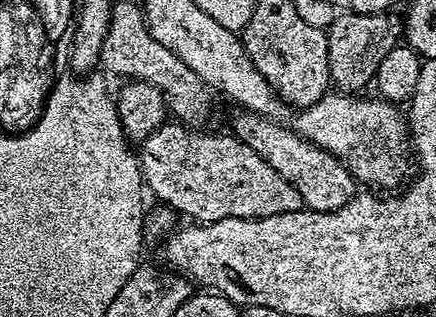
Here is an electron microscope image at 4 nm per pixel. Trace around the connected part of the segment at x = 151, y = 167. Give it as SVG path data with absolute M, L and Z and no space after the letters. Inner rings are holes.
M164 122L156 128L154 132L146 138L146 140L140 141L139 144L139 163L141 165L141 178L146 189L149 188L158 196L160 203L164 207L173 209L174 213L180 214L181 212L185 216L190 216L190 221L193 222L208 222L210 220L222 220L223 218L243 218L244 220L258 220L259 218L267 218L268 216L274 216L275 214L283 214L284 212L299 212L302 211L303 203L300 198L300 194L296 192L296 186L291 181L285 181L283 177L275 172L263 160L255 154L255 151L251 150L251 147L245 145L243 142L236 139L233 134L227 134L227 136L220 136L217 132L201 132L205 130L198 130L193 126L186 126L180 122Z

